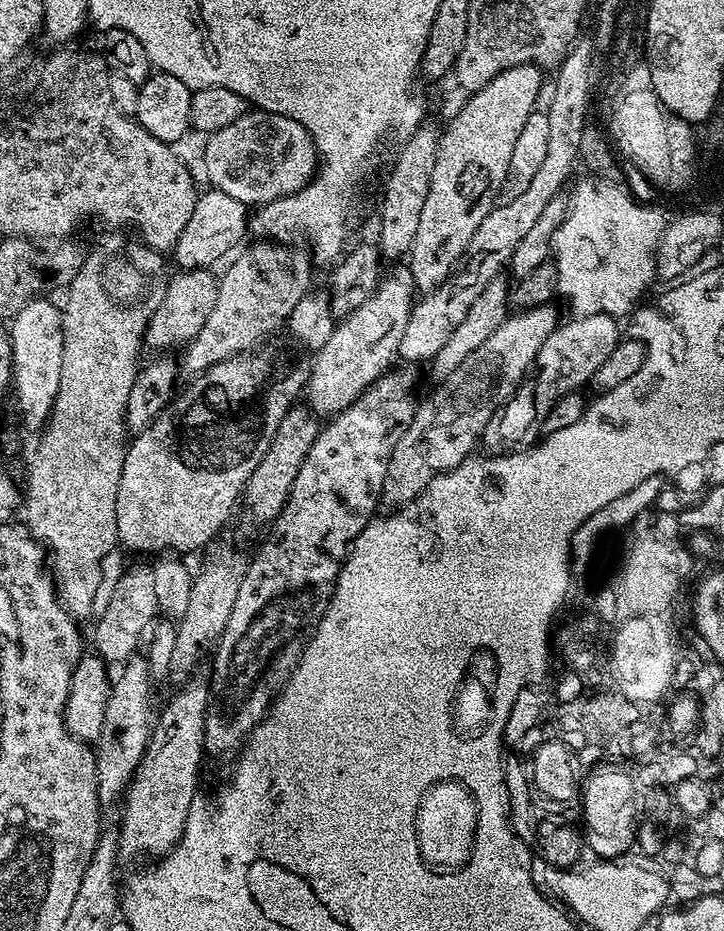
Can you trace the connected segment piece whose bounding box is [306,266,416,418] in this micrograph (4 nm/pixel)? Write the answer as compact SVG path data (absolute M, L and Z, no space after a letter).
M407 267L383 277L375 291L349 316L333 327L326 342L315 349L312 373L306 376L307 403L320 418L331 418L350 407L378 377L385 375L392 356L397 355L406 322L412 313L416 283Z

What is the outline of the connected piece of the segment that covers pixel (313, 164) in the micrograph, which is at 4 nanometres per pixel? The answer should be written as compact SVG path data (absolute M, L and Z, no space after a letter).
M248 110L204 142L204 172L212 183L209 185L246 206L263 206L294 194L305 188L318 171L316 143L306 126L282 114Z

